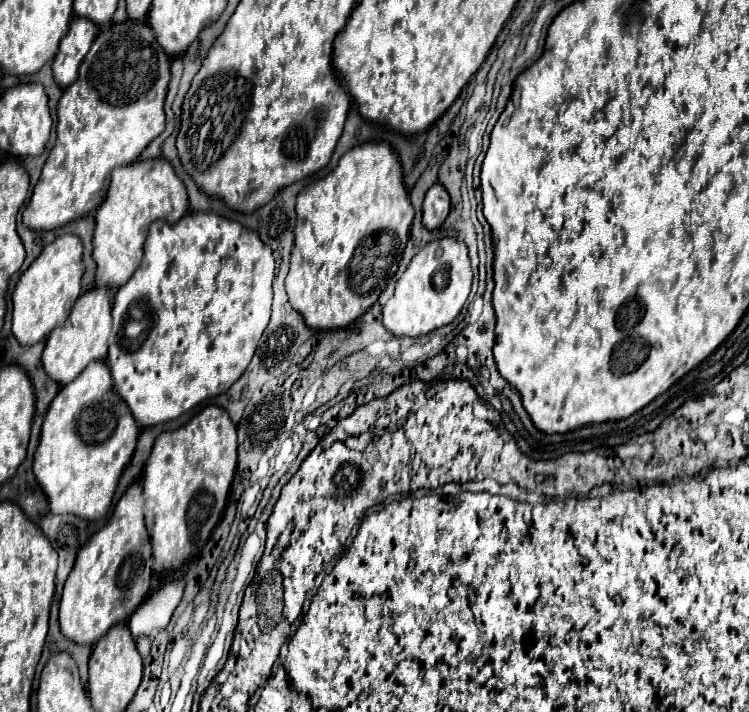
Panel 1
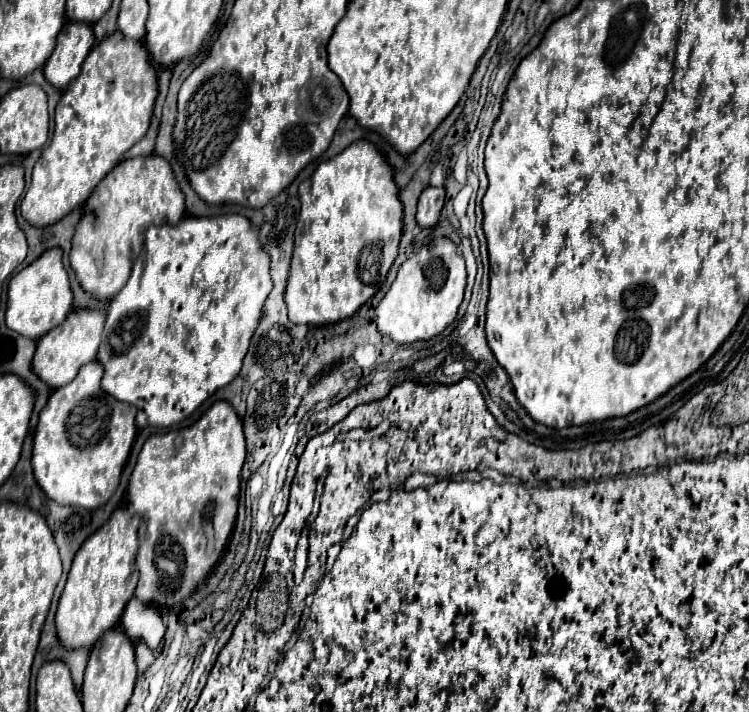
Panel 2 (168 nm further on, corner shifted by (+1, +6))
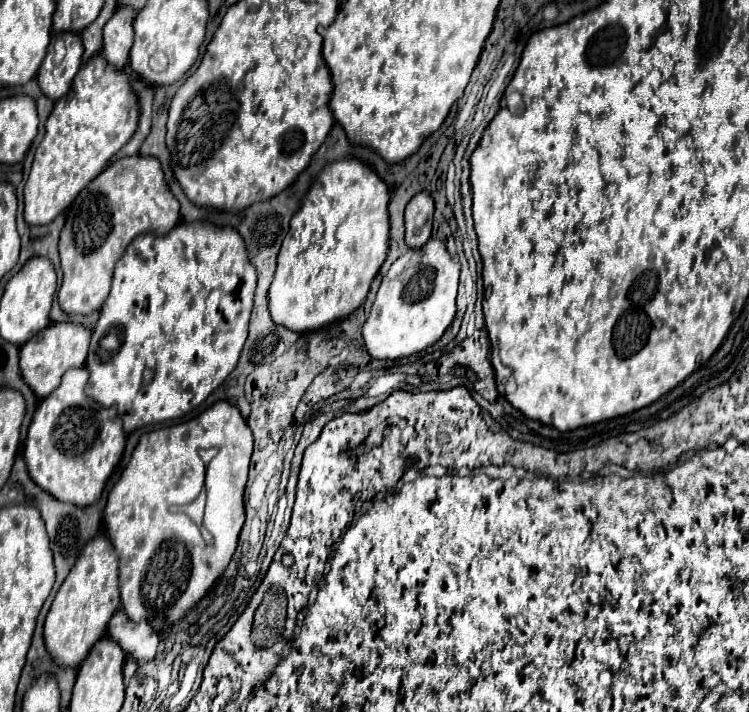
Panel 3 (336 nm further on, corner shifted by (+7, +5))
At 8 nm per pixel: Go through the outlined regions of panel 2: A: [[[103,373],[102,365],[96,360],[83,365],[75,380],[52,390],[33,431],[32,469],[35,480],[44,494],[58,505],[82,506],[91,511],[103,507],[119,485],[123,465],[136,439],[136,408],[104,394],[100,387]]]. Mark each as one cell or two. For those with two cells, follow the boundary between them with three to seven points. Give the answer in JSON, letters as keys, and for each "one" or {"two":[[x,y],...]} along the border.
{"A":"one"}

